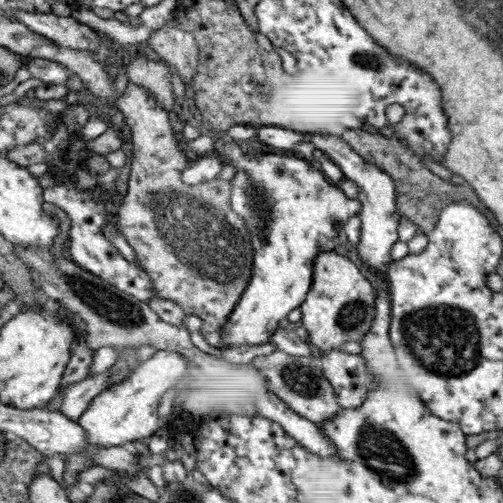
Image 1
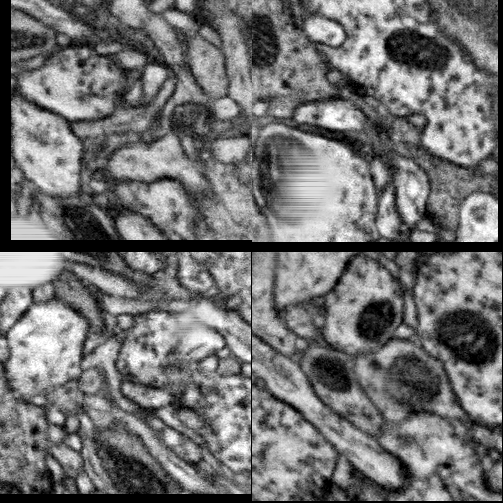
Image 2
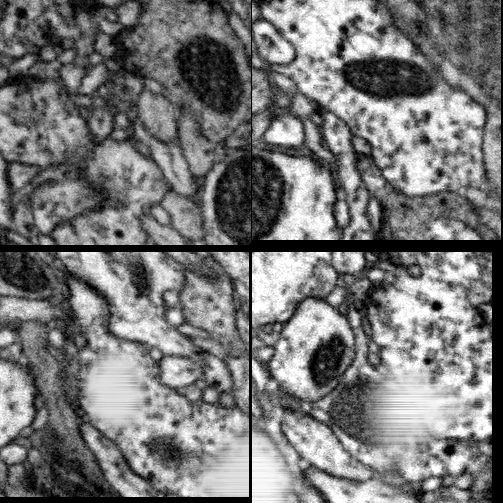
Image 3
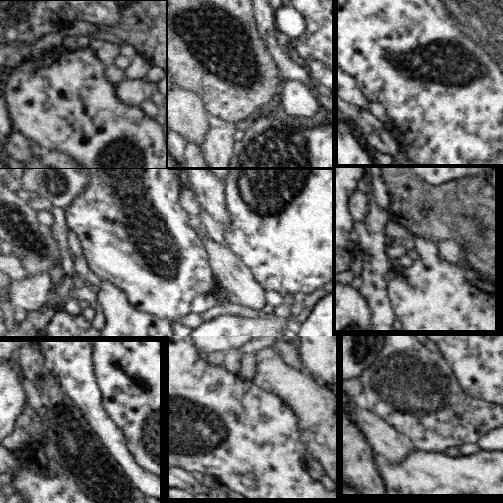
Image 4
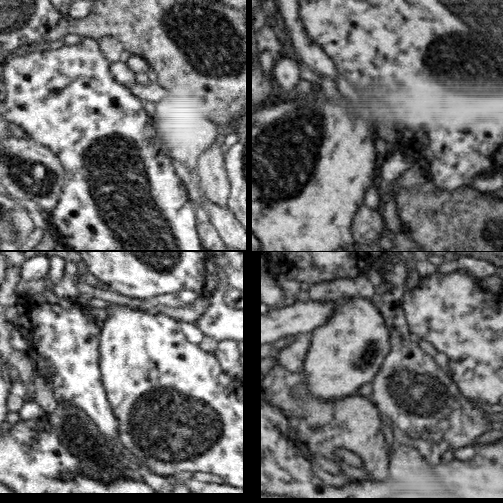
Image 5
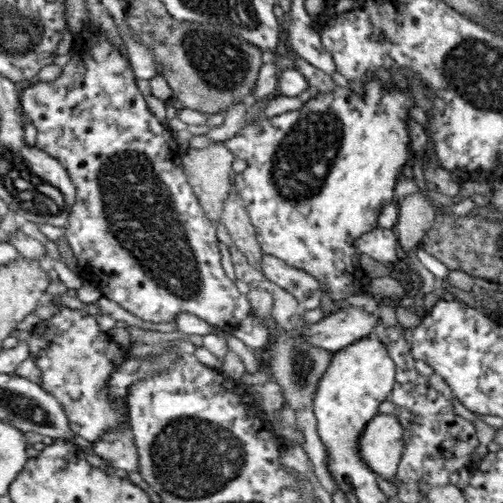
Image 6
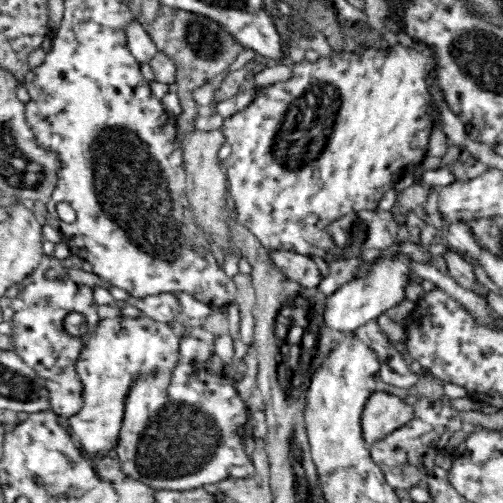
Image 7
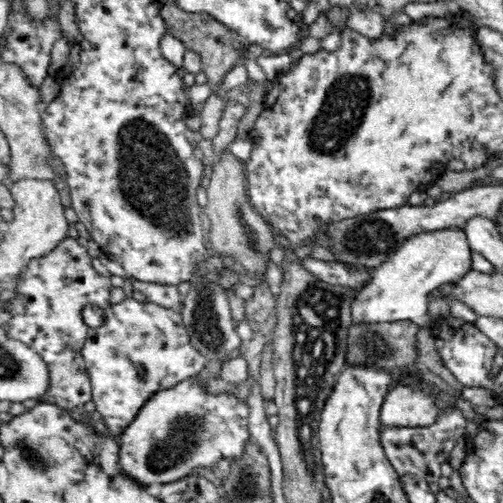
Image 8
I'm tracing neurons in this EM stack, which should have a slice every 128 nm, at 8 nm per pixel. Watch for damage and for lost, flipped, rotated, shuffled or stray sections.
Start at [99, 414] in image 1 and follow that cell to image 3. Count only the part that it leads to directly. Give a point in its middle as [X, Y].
[178, 372]

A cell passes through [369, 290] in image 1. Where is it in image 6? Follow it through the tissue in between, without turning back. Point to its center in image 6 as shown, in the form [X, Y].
[362, 376]

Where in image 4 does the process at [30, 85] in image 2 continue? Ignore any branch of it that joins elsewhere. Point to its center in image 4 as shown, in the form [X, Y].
[132, 223]

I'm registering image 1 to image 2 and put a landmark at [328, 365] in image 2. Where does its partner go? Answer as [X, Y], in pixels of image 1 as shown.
[305, 377]

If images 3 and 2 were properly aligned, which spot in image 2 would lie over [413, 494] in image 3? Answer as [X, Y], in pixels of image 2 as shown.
[454, 470]

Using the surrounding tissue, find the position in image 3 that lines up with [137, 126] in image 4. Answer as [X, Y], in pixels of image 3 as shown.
[118, 148]

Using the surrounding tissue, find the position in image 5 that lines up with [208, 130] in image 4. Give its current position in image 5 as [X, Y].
[203, 131]

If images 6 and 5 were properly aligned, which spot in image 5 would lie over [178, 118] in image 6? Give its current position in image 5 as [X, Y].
[161, 97]

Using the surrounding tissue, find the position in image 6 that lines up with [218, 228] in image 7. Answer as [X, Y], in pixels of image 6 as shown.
[228, 248]

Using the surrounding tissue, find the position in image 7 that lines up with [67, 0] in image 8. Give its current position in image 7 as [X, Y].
[41, 11]

